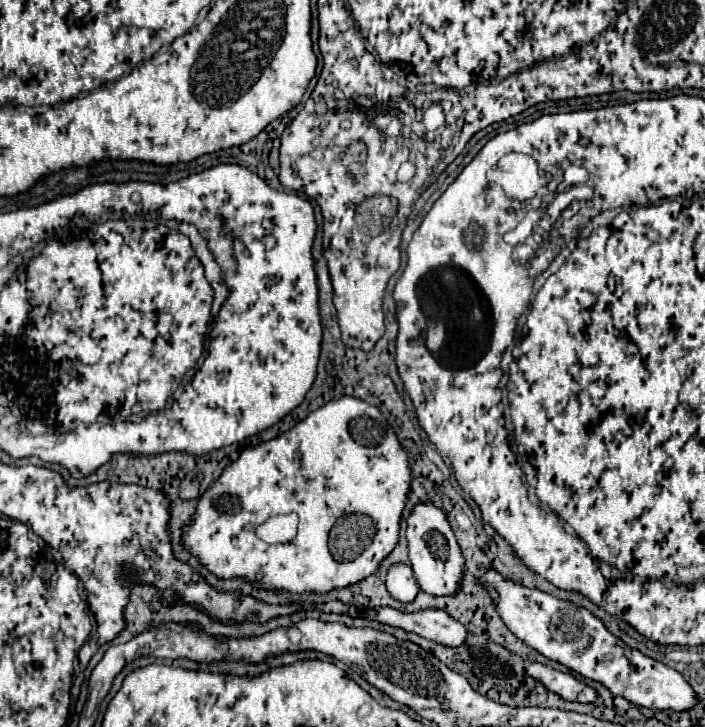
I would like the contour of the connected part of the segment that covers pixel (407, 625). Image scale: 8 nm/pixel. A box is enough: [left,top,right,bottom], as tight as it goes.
[377,608,467,648]

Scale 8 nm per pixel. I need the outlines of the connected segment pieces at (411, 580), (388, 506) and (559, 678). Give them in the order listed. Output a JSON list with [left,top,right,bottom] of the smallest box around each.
[[387,564,419,602],[183,396,411,594],[525,662,597,702]]

